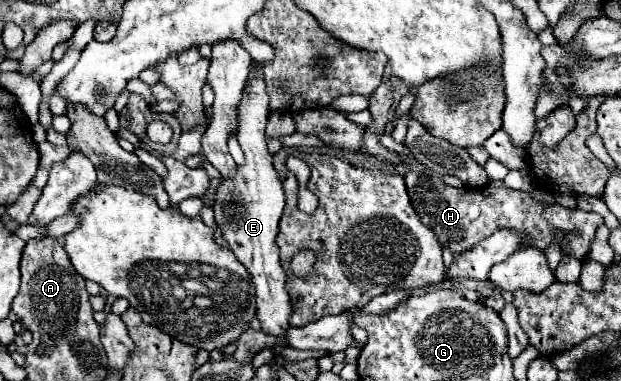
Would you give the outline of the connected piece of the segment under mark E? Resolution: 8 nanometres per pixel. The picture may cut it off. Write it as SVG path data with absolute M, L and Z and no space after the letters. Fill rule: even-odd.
M254 70L252 76L252 94L244 94L238 106L238 142L244 152L244 164L236 166L236 178L220 180L214 192L214 222L220 228L222 238L234 252L234 256L248 268L256 286L256 308L262 330L272 336L284 334L290 326L292 302L286 292L286 274L278 260L278 222L284 212L284 190L280 176L274 170L272 156L266 146L266 118L268 110L268 94L264 94L264 78L260 78L260 70Z

